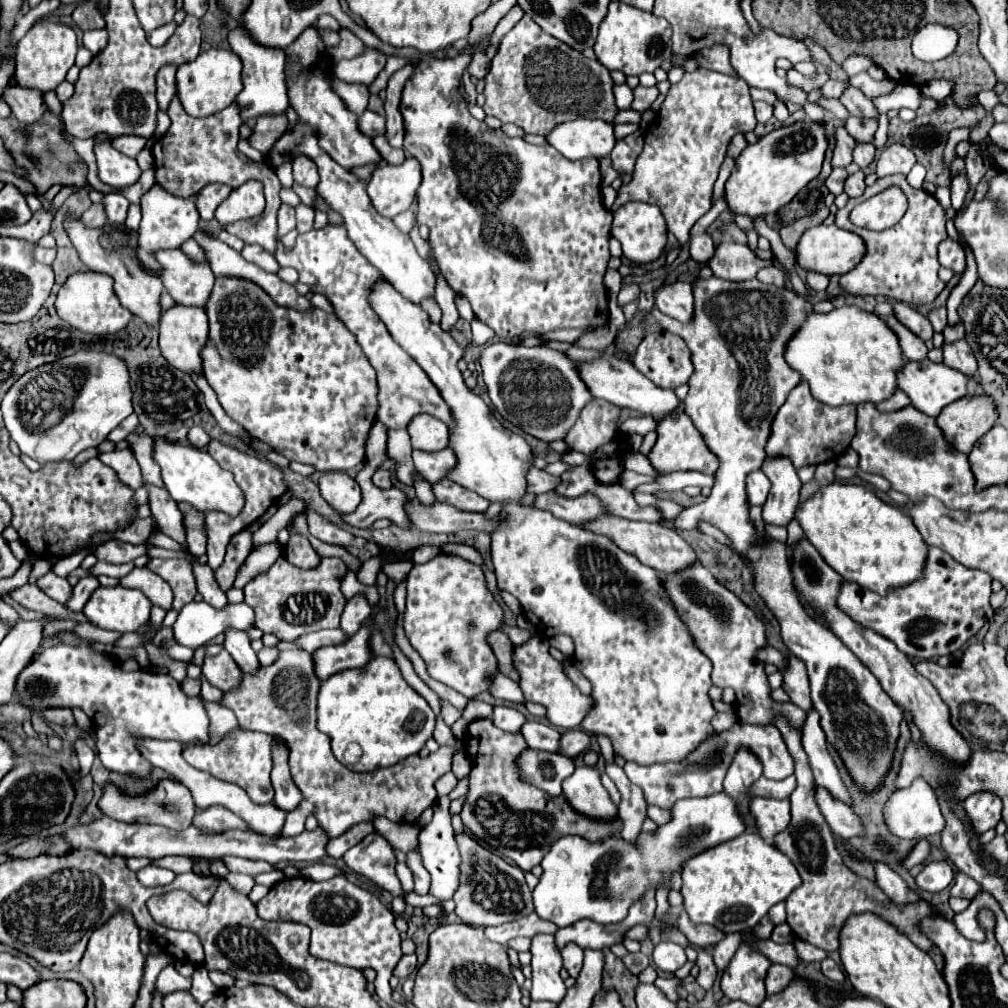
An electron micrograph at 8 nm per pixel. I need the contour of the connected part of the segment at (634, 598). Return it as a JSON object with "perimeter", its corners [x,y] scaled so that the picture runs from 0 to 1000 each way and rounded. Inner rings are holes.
{"perimeter":[[[386,280],[374,282],[368,292],[368,304],[390,337],[422,367],[447,407],[449,423],[445,427],[445,444],[451,448],[453,458],[443,468],[443,474],[473,488],[485,498],[497,498],[499,502],[495,508],[497,516],[487,528],[487,554],[495,583],[507,587],[517,597],[519,609],[531,619],[535,631],[546,634],[554,629],[564,629],[568,633],[568,659],[586,677],[590,692],[590,702],[580,712],[578,722],[586,728],[604,730],[610,750],[634,760],[680,754],[684,746],[709,728],[705,712],[711,704],[703,692],[703,683],[707,681],[705,657],[691,643],[652,567],[636,560],[628,550],[610,542],[610,538],[598,530],[568,522],[531,502],[519,502],[517,494],[523,490],[521,470],[529,464],[531,450],[519,433],[503,427],[489,413],[479,395],[461,383],[457,367],[453,365],[461,345],[457,345],[436,321],[428,319],[414,302],[404,300]]]}

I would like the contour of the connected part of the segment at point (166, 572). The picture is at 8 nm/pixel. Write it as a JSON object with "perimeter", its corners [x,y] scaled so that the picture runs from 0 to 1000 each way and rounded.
{"perimeter":[[[150,554],[146,558],[146,563],[168,577],[168,581],[172,583],[172,589],[174,589],[174,595],[172,595],[174,605],[180,605],[184,599],[192,595],[195,582],[193,573],[191,573],[189,558],[186,558],[182,554],[168,554],[168,556]]]}

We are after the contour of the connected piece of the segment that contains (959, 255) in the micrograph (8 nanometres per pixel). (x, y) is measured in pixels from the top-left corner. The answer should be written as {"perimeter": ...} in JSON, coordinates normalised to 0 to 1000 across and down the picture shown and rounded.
{"perimeter":[[[939,234],[932,240],[932,262],[945,268],[947,272],[953,272],[957,268],[957,250],[949,238]]]}

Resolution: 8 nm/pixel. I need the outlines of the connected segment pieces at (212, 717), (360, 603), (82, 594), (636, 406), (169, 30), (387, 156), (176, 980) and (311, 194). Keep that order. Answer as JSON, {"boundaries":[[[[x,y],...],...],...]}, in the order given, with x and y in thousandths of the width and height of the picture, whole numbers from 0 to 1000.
{"boundaries":[[[[199,692],[203,702],[205,702],[205,710],[207,710],[207,738],[213,740],[219,736],[219,730],[223,730],[227,724],[235,722],[235,712],[233,708],[219,700],[219,698],[213,698],[213,696],[205,696],[203,692]]],[[[360,591],[348,593],[348,595],[344,597],[340,609],[338,609],[338,625],[340,625],[342,629],[350,631],[350,629],[356,625],[356,621],[360,619],[360,615],[362,615],[364,611],[368,611],[368,607],[370,607],[370,603],[364,599],[364,595],[362,595]]],[[[84,571],[84,573],[80,573],[76,579],[74,579],[74,583],[72,583],[72,593],[66,597],[66,601],[70,603],[70,605],[82,605],[82,601],[86,599],[86,595],[88,595],[88,591],[94,587],[98,583],[98,575],[94,573],[94,571]]],[[[611,334],[608,341],[604,342],[604,345],[600,347],[600,353],[596,357],[590,357],[590,359],[576,359],[574,365],[576,365],[576,375],[580,377],[580,381],[584,383],[586,391],[590,395],[596,395],[596,397],[602,397],[610,403],[616,403],[616,405],[624,405],[624,407],[632,407],[640,413],[646,413],[650,419],[658,417],[660,413],[664,413],[672,403],[674,403],[674,395],[668,387],[658,387],[654,383],[650,383],[642,373],[638,373],[626,359],[618,359],[618,357],[612,357],[608,353],[610,349]]],[[[160,26],[156,30],[146,32],[146,40],[150,46],[162,46],[170,38],[172,32],[174,32],[174,26]]],[[[382,135],[370,137],[370,143],[374,145],[374,149],[376,149],[376,153],[380,155],[382,161],[386,161],[386,163],[398,163],[402,159],[402,151],[398,147],[390,147]]],[[[168,954],[168,956],[160,962],[160,966],[158,966],[158,970],[156,970],[156,982],[158,982],[160,986],[170,986],[172,982],[178,982],[178,980],[188,982],[188,980],[189,980],[189,972],[184,970],[184,968],[180,968],[180,966],[174,962],[174,956]]],[[[294,181],[291,182],[290,188],[299,196],[299,200],[301,202],[310,205],[314,194],[313,188],[306,188],[305,187],[295,183]]]]}

